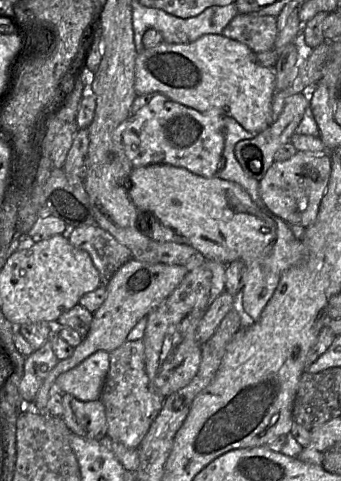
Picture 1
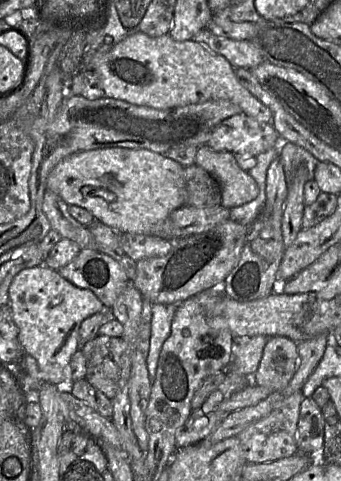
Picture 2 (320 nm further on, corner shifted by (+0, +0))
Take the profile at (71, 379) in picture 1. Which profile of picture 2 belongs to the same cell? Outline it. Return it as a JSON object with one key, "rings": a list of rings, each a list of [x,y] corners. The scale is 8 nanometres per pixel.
{"rings":[[[44,264],[21,270],[13,278],[8,295],[12,318],[18,328],[17,339],[25,354],[36,360],[43,380],[68,387],[65,369],[72,355],[80,349],[82,321],[108,308],[91,290],[75,286]]]}

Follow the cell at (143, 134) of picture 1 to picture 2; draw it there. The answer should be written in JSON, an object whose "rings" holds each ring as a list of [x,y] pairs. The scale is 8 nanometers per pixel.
{"rings":[[[239,113],[218,124],[206,145],[215,151],[256,158],[260,153],[278,149],[281,141],[273,125]]]}

